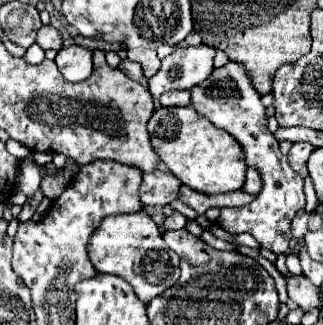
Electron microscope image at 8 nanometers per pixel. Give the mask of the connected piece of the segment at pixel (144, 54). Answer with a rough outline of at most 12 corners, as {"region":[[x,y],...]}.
{"region":[[130,49],[128,59],[140,63],[146,77],[160,68],[154,49]]}

